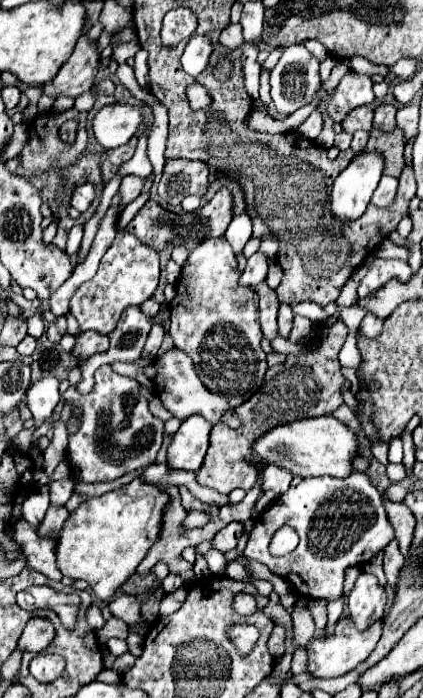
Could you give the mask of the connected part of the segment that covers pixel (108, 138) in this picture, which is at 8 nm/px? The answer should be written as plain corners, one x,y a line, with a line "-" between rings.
116,103
102,107
96,113
94,135
104,149
114,149
126,145
136,135
142,123
144,123
144,115
140,107

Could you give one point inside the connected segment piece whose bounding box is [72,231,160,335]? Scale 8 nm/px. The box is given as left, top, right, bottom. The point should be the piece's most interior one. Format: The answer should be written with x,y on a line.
128,274

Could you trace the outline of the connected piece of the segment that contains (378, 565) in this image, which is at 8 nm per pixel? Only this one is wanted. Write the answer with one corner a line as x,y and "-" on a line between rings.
378,553
378,557
374,557
374,561
368,561
362,569
376,575
380,585
386,585
386,577
384,577
384,571
382,571
382,553

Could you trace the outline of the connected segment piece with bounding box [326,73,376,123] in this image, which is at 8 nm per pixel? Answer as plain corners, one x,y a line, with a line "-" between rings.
348,73
340,79
332,101
328,101
326,113
334,123
342,123
352,109
370,105
374,103
374,99
376,97
372,93
372,81
368,75

